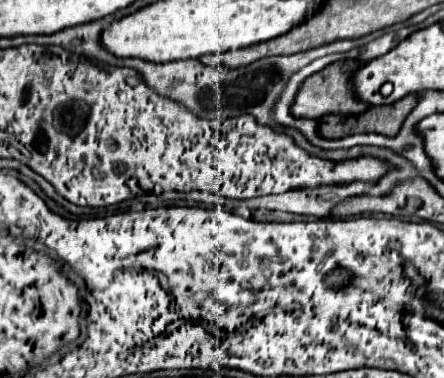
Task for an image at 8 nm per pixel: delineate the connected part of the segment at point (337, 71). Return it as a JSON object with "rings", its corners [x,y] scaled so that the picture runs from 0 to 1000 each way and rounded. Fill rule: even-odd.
{"rings":[[[775,156],[775,161],[757,161],[739,177],[730,177],[725,188],[698,198],[676,241],[667,246],[662,272],[653,278],[653,299],[662,310],[689,310],[689,315],[716,315],[725,304],[811,304],[829,288],[829,278],[820,278],[815,267],[802,267],[793,235],[788,235],[788,209],[793,193],[806,183],[806,172],[815,172],[802,156]]]}

